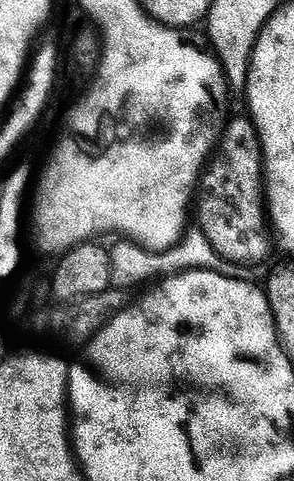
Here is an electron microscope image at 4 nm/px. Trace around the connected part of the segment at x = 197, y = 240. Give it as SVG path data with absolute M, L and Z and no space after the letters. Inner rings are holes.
M197 227L189 228L185 235L182 236L181 242L166 252L159 252L157 255L153 255L145 248L129 241L120 241L118 243L118 245L109 248L109 281L111 288L116 291L117 289L136 287L156 276L156 278L169 277L182 274L185 271L210 270L220 272L224 276L232 276L234 279L243 279L246 275L243 266L227 263L226 260L220 258L212 249L208 239L204 237L204 233ZM194 247L198 247L198 251L194 251Z

